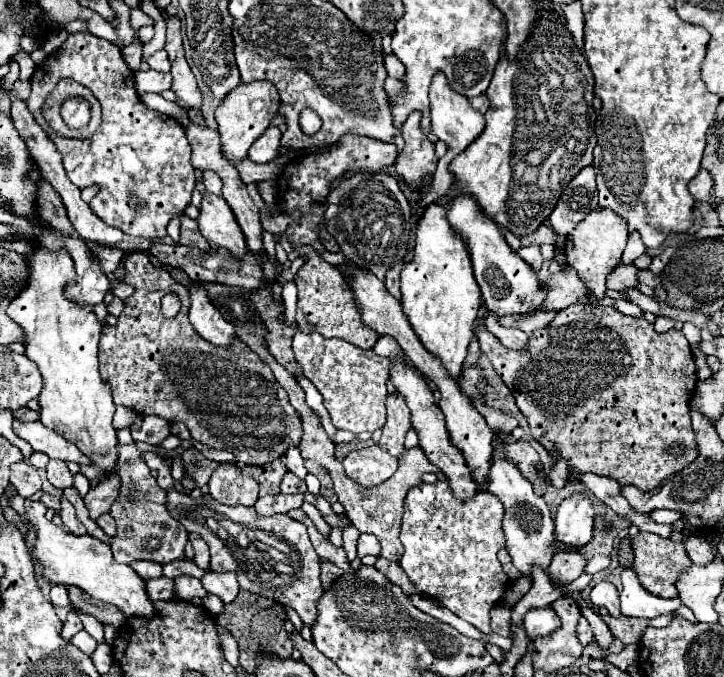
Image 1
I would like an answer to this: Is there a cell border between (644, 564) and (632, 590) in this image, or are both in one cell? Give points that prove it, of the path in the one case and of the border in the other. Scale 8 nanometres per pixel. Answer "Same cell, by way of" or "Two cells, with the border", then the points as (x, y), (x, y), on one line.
Two cells, with the border (634, 569), (637, 573), (639, 582), (641, 582), (641, 584), (645, 587), (645, 590), (648, 590), (651, 594), (666, 599), (673, 599), (678, 597)

